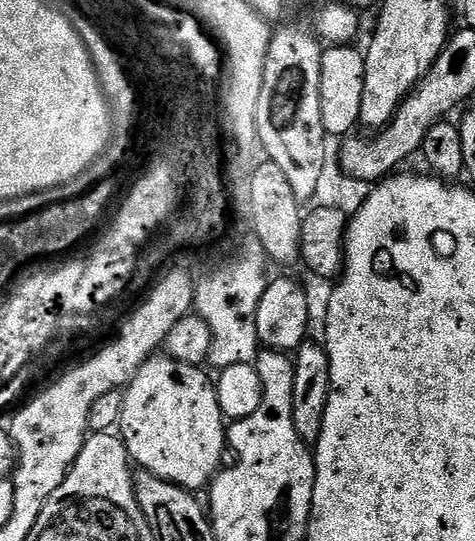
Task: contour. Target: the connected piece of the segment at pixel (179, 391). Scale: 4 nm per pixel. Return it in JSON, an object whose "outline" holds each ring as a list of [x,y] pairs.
{"outline":[[[155,354],[133,375],[124,393],[119,435],[125,441],[130,461],[138,469],[169,480],[183,489],[208,489],[227,453],[227,420],[221,413],[214,381],[209,381],[205,370],[174,360],[168,354]]]}

